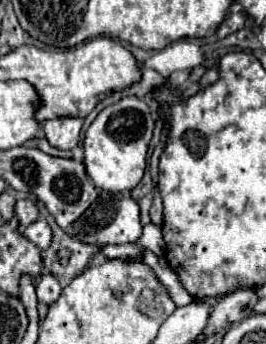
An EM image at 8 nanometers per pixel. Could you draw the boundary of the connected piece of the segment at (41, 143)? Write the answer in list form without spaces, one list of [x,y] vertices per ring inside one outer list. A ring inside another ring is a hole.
[[[46,138],[40,139],[36,141],[37,147],[42,150],[44,153],[54,156],[54,157],[61,157],[61,158],[72,158],[72,153],[70,151],[62,151],[52,147]]]

